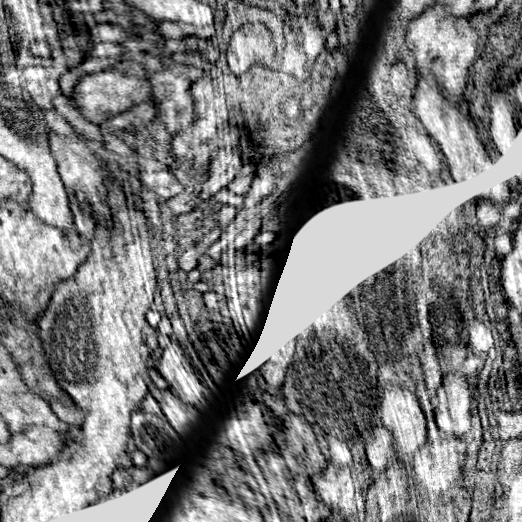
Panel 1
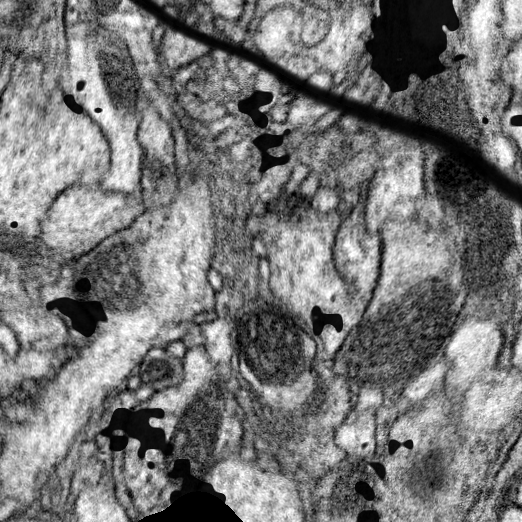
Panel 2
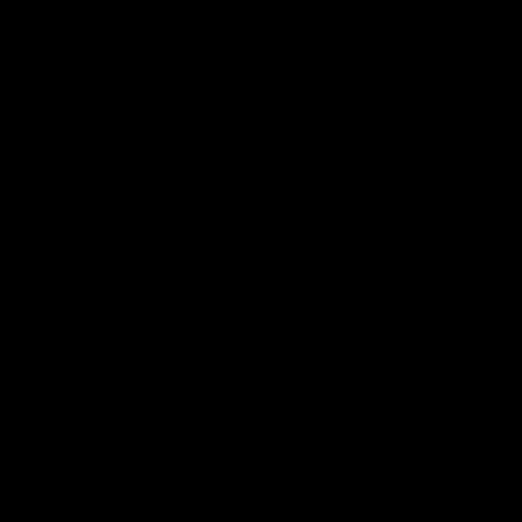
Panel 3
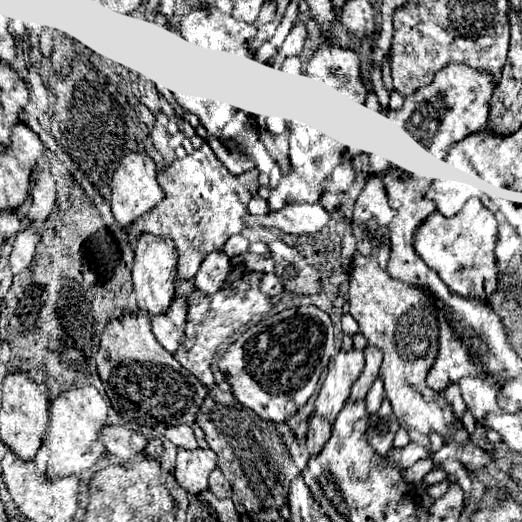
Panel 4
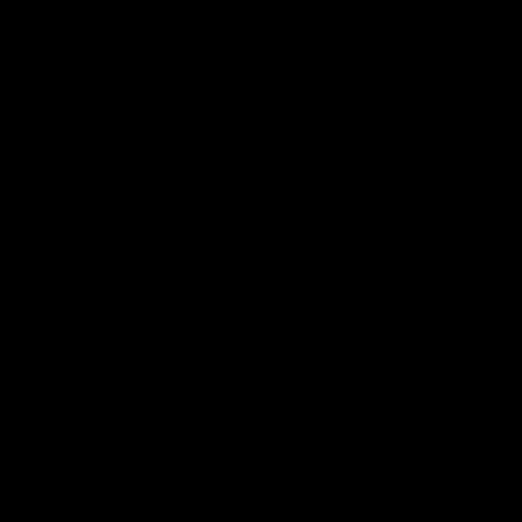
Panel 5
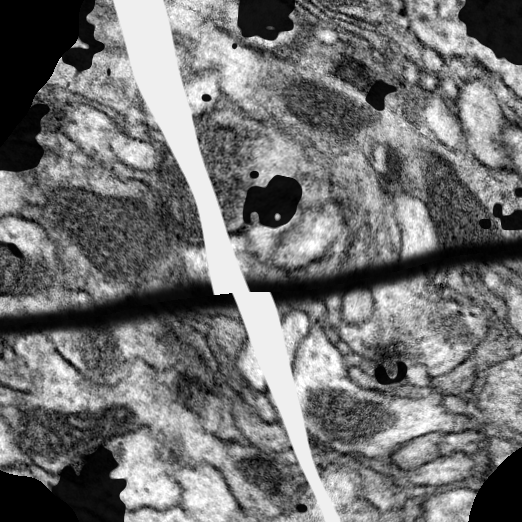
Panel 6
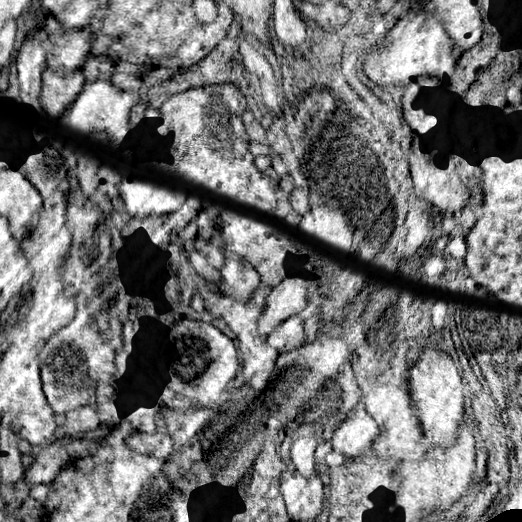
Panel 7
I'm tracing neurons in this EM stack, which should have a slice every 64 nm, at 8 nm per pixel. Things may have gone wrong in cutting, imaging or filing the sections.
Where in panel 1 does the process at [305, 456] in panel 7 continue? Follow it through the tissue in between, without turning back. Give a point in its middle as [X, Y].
[342, 455]

